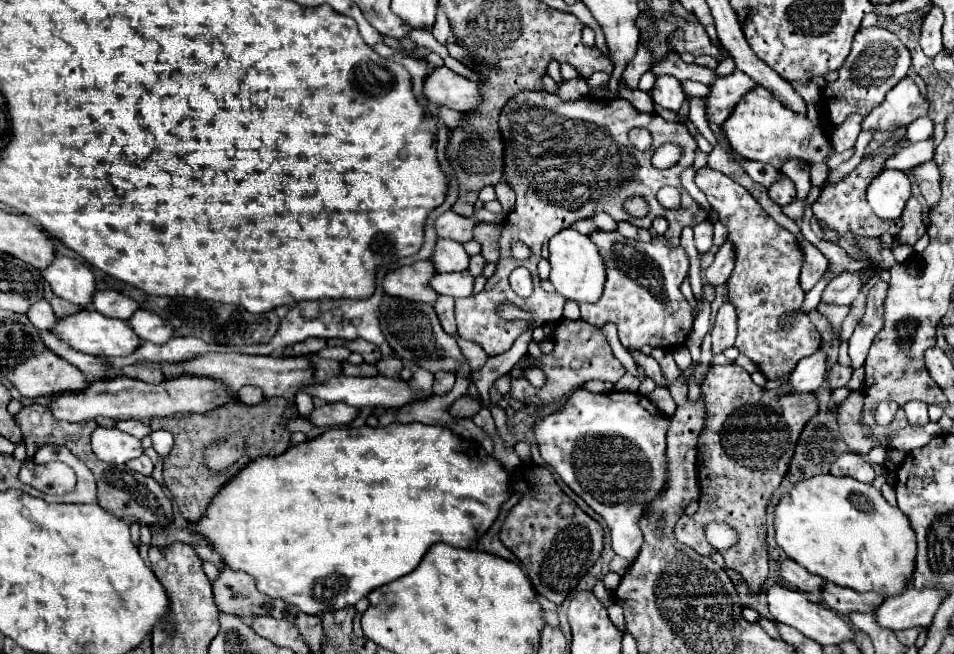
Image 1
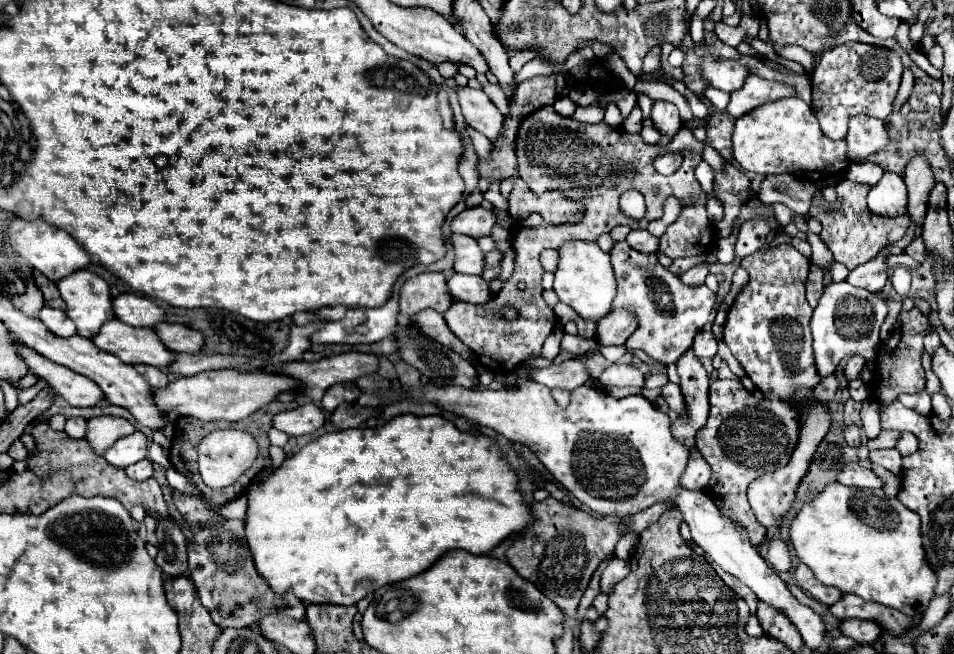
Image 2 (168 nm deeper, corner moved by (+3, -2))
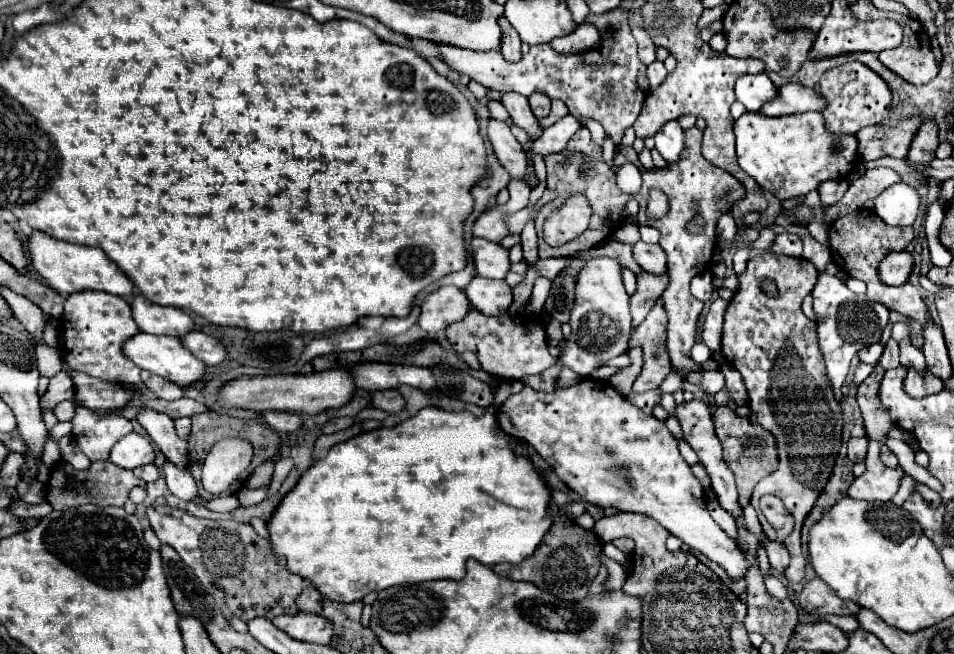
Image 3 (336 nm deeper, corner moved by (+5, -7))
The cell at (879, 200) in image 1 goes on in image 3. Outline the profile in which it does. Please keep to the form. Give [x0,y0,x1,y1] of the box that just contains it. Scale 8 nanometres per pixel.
[875,183,919,225]

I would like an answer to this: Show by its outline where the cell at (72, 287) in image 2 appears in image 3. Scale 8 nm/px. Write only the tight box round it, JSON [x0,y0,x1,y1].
[61,291,145,389]

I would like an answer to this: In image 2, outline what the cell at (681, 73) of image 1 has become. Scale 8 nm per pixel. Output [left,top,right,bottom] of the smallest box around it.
[703,56,751,92]

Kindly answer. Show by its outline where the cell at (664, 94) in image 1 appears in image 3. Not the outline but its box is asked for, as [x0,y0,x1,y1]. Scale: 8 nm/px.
[655,121,683,161]

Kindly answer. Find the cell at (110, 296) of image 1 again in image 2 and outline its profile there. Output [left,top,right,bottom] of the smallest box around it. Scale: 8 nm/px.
[113,294,167,326]

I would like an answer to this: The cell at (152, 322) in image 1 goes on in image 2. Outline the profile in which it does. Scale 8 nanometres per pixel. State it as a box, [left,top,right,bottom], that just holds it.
[155,324,205,354]

